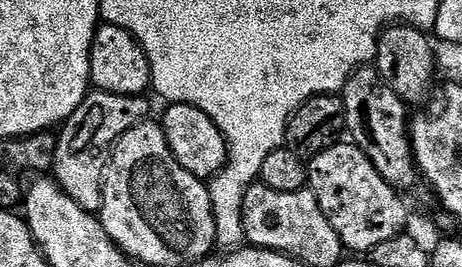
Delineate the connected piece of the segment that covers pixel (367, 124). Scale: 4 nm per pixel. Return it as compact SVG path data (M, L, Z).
M378 68L357 69L341 90L347 127L346 136L377 167L377 171L396 190L404 191L417 181L417 162L411 149L408 106L393 91L391 82L379 74Z

